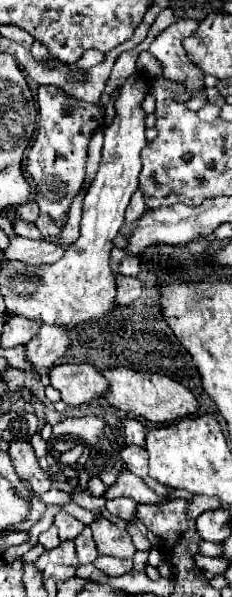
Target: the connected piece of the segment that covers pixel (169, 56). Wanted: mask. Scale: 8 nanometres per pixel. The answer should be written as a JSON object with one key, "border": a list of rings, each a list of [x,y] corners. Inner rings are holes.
{"border":[[[178,20],[176,24],[162,30],[148,48],[148,52],[160,62],[162,76],[168,80],[184,82],[186,90],[192,94],[204,88],[204,74],[200,74],[200,70],[190,62],[182,48],[182,40],[188,32],[196,32],[196,26],[196,20]]]}

